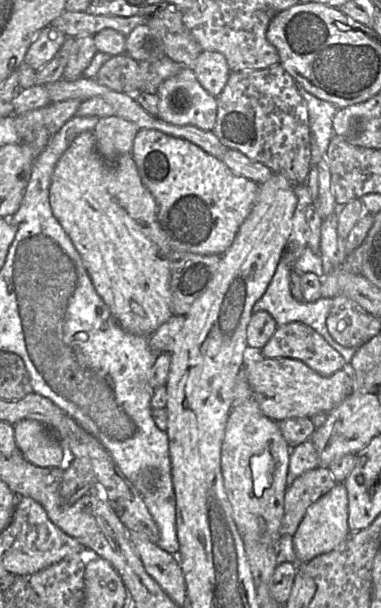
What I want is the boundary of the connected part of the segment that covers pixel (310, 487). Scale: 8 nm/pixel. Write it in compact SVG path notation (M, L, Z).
M321 466L297 477L285 492L280 534L293 536L308 507L335 485L329 470Z

